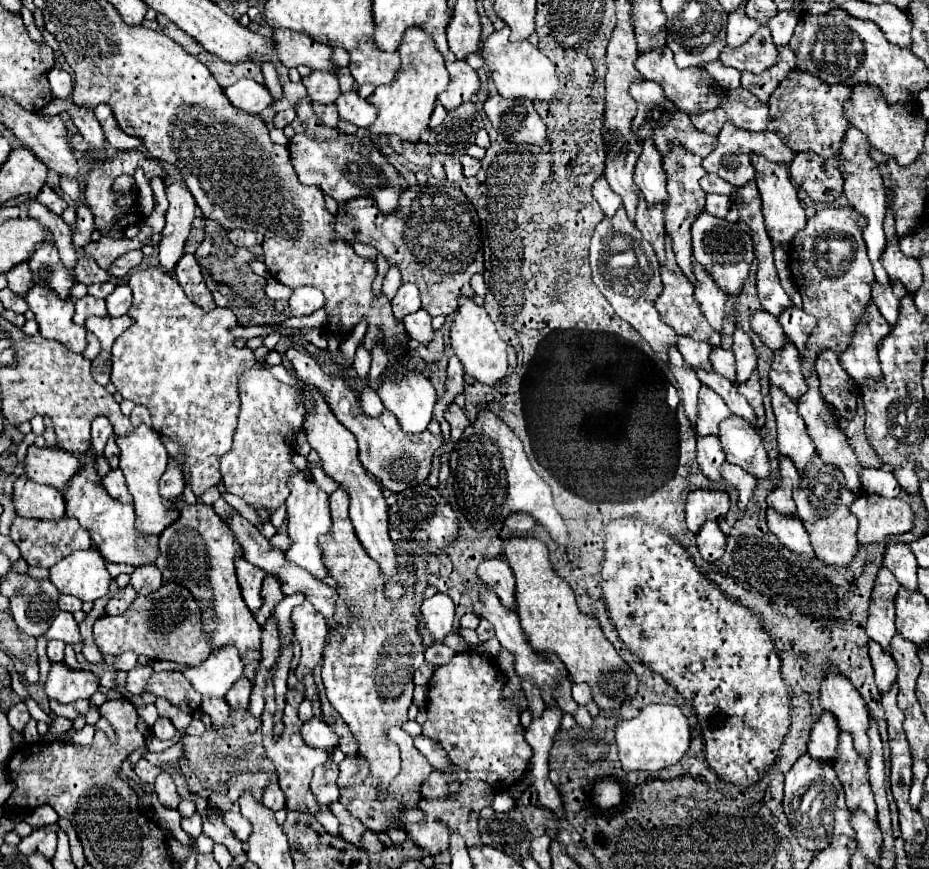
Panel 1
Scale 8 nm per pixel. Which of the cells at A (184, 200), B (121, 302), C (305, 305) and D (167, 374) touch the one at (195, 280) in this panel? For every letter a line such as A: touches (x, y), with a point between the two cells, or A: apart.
A: touches (177, 262)
B: apart
C: apart
D: touches (189, 297)

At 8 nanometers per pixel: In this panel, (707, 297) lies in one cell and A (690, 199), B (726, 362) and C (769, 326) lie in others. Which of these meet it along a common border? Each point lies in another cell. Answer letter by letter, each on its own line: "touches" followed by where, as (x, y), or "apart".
A: touches (692, 272)
B: apart
C: apart

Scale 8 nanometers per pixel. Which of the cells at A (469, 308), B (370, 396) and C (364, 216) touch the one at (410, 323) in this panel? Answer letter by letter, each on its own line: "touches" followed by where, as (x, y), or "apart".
A: apart
B: apart
C: touches (427, 311)

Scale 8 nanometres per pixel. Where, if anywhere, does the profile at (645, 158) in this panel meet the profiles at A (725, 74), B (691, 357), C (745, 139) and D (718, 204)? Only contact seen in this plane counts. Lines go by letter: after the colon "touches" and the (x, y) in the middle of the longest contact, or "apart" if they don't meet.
A: apart
B: apart
C: apart
D: apart

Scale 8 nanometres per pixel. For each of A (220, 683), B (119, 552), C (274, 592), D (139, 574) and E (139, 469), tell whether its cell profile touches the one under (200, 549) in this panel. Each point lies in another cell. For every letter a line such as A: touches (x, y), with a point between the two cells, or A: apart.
A: touches (234, 646)
B: touches (158, 550)
C: touches (256, 620)
D: touches (159, 571)
E: touches (170, 525)

